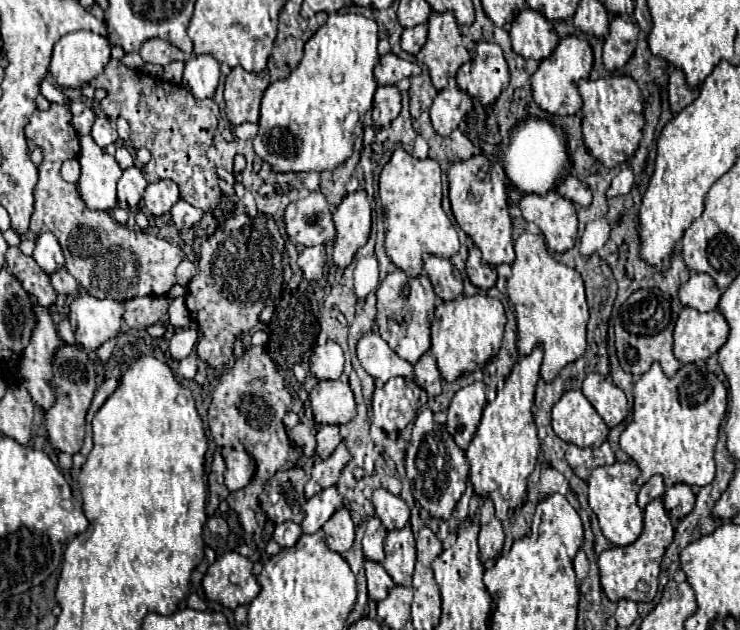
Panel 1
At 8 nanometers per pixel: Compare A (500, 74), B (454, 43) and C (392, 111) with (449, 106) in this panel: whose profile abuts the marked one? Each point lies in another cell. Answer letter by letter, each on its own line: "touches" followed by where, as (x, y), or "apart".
A: touches (462, 90)
B: touches (446, 84)
C: apart

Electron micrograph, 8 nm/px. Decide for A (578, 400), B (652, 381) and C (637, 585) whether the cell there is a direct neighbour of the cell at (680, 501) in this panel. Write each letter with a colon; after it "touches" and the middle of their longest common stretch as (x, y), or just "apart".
A: apart
B: touches (679, 482)
C: touches (666, 510)

